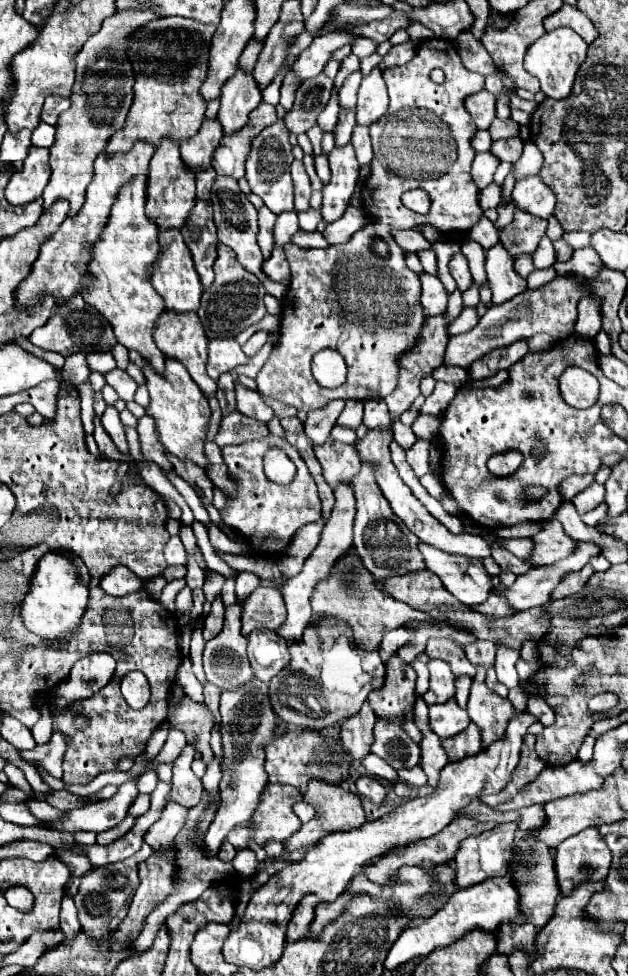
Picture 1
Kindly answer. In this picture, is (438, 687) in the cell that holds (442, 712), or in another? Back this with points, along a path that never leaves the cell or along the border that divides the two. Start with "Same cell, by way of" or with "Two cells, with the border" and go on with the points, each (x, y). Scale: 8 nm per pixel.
Two cells, with the border (428, 706), (437, 703), (444, 703), (447, 702), (449, 699), (454, 698)

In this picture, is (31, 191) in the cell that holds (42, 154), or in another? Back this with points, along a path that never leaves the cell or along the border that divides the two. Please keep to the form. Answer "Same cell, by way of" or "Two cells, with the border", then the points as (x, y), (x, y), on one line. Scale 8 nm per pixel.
Same cell, by way of (39, 173)

